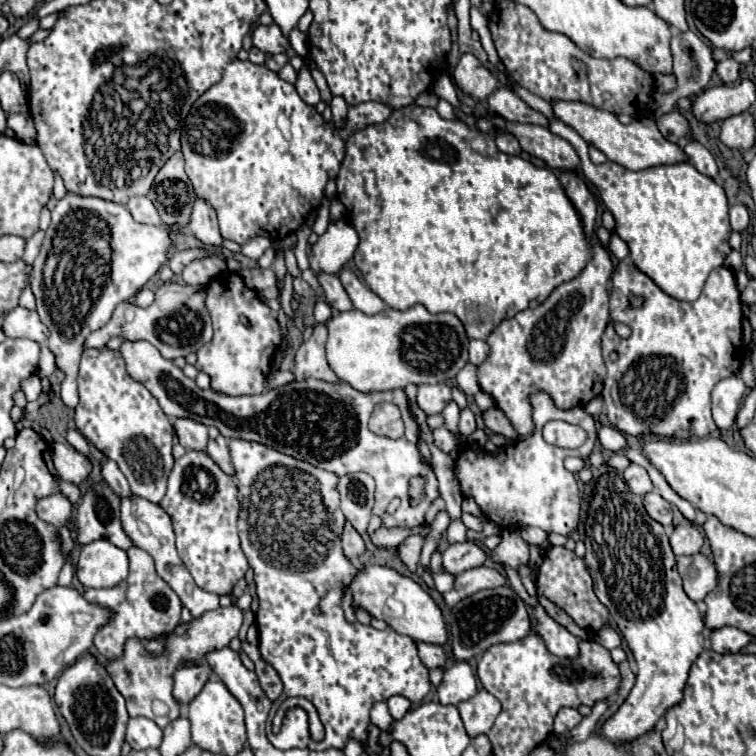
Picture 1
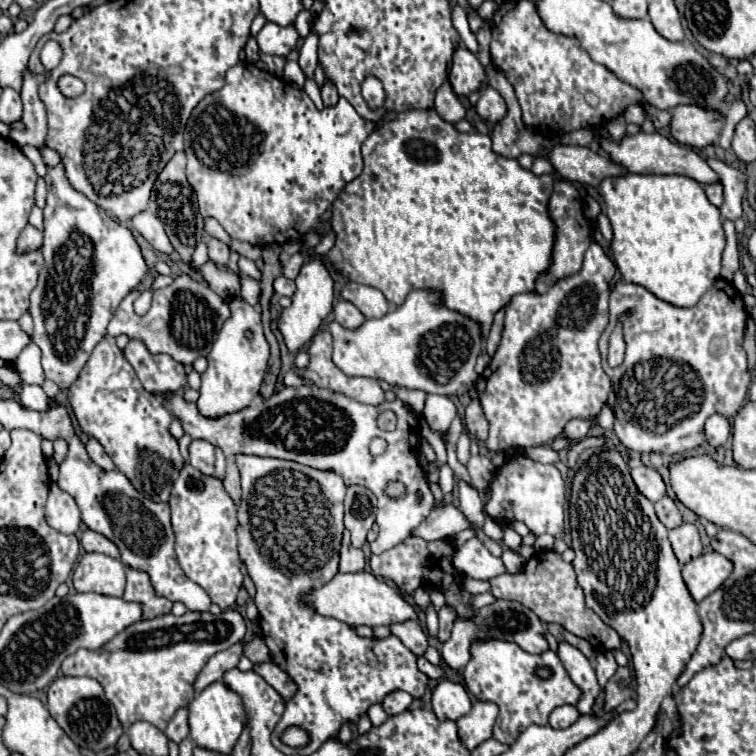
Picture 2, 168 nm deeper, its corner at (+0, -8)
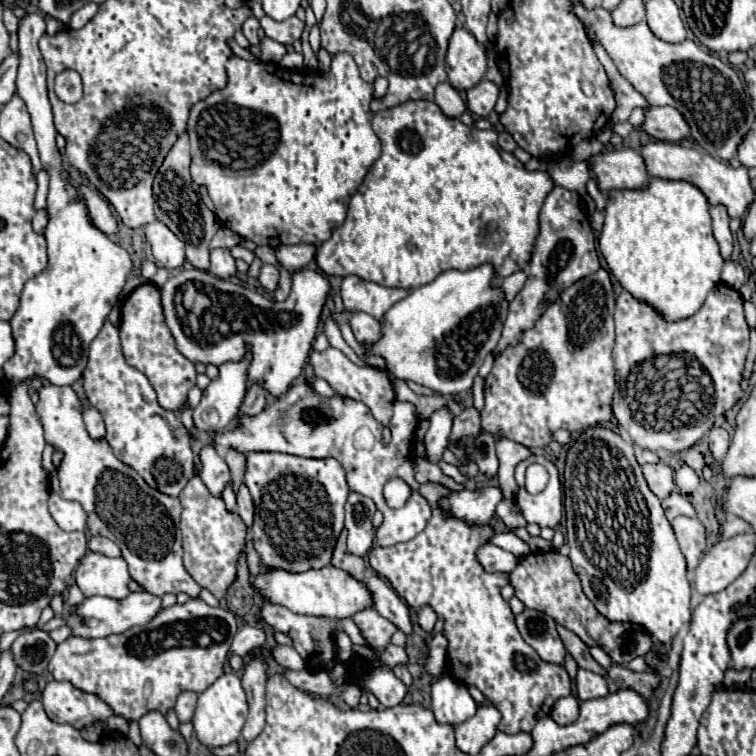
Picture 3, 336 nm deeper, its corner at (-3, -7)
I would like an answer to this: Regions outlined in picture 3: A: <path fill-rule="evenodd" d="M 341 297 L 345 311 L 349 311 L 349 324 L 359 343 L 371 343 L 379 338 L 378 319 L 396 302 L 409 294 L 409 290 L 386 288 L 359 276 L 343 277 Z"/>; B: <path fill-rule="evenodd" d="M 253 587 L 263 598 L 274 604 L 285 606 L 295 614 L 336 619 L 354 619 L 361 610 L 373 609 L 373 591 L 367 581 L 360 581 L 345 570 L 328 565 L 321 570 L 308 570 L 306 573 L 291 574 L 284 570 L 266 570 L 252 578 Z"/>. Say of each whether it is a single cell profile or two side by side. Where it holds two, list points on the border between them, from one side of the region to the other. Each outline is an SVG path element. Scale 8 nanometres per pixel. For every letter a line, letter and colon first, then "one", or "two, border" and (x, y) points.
A: two, border (350, 313), (357, 310), (365, 311), (377, 319)
B: one

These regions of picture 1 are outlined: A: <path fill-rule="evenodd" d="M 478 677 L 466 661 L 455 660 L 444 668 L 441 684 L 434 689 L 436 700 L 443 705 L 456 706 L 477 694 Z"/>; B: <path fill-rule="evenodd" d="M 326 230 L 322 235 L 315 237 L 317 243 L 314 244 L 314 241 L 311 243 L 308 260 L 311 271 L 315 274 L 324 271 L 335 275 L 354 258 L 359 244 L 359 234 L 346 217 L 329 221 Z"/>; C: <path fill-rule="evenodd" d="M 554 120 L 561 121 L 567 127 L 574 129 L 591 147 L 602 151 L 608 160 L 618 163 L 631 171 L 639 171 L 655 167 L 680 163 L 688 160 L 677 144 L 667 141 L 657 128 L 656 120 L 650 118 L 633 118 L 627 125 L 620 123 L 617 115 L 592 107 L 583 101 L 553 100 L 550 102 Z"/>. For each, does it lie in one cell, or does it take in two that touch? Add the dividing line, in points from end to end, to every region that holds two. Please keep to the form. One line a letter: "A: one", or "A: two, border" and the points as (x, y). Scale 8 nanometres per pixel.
A: one
B: one
C: one

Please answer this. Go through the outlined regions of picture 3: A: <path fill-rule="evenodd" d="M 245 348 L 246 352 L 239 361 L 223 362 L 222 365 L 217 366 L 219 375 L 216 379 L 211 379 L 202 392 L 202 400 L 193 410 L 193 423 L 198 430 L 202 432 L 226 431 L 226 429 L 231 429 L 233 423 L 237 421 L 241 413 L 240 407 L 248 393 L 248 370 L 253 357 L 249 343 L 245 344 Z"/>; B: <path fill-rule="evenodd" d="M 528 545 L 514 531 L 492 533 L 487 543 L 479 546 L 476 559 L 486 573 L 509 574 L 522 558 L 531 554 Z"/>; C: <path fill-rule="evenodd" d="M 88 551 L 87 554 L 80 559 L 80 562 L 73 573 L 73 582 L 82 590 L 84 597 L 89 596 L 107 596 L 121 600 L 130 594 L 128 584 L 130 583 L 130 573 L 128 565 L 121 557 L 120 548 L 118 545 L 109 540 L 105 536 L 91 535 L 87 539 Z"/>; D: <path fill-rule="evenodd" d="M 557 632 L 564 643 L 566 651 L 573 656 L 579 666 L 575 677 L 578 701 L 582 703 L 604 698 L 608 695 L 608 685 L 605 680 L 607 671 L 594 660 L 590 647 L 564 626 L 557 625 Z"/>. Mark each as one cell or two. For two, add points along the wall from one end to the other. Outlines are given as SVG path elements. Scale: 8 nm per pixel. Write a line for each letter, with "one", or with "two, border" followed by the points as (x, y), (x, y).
A: one
B: two, border (487, 543), (489, 542), (506, 549), (518, 561)
C: two, border (88, 550), (96, 551), (103, 555), (120, 557)
D: two, border (579, 669), (590, 669), (604, 677)

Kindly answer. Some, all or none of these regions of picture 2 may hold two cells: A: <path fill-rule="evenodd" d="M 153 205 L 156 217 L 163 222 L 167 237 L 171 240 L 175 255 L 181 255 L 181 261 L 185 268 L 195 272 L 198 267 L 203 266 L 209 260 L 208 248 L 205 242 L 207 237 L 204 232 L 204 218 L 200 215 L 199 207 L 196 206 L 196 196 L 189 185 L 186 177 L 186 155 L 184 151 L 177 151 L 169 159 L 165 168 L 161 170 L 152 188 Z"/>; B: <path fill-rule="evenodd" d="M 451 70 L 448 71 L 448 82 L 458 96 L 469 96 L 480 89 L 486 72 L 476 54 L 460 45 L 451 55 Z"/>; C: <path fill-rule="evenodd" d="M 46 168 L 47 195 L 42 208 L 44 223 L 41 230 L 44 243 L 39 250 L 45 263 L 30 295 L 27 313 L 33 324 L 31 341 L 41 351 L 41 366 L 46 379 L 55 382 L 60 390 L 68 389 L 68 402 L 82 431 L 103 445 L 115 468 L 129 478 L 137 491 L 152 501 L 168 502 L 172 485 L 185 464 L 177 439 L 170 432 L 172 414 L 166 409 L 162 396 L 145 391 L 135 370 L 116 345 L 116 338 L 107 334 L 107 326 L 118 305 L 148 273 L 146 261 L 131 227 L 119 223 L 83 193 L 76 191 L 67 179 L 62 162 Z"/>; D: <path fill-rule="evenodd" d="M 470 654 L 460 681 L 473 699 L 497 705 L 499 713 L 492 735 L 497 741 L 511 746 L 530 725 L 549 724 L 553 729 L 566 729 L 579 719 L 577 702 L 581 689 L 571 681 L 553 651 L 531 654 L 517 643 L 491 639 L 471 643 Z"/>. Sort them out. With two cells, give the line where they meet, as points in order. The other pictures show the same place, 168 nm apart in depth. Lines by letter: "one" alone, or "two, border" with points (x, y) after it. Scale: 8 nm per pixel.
A: two, border (204, 241), (200, 241), (195, 246), (188, 268)
B: one
C: two, border (107, 335), (92, 349), (91, 354), (78, 372), (76, 379), (68, 388)
D: two, border (576, 706), (567, 703), (557, 706), (548, 715), (548, 723)

